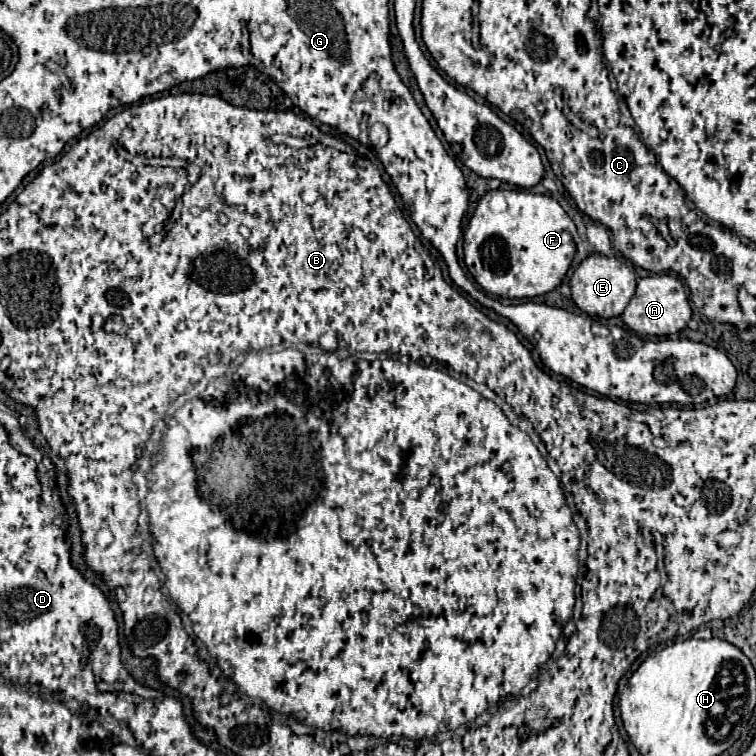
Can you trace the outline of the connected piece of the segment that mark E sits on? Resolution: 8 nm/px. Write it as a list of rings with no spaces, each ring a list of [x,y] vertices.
[[[590,254],[574,270],[570,278],[570,288],[572,288],[572,300],[582,312],[590,316],[600,316],[600,318],[614,318],[614,316],[620,316],[628,306],[636,290],[636,274],[626,262],[618,260],[616,256]]]

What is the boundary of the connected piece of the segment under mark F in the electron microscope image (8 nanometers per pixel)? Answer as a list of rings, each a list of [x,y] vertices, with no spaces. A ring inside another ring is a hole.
[[[492,190],[480,198],[464,232],[464,262],[480,288],[500,298],[534,298],[554,290],[576,254],[576,226],[546,194]]]

